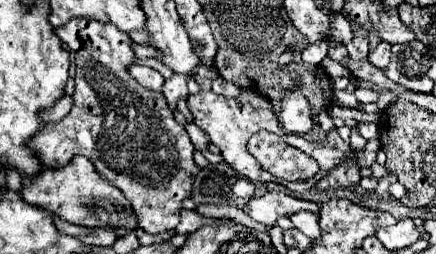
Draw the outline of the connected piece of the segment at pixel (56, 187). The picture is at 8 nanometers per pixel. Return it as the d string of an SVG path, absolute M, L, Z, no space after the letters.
M75 156L65 168L43 168L41 174L35 178L23 178L21 196L27 204L43 208L49 214L59 216L71 224L87 228L109 228L115 230L119 238L127 236L139 226L139 218L131 202L127 202L125 194L119 188L111 186L107 180L103 180L85 156Z

